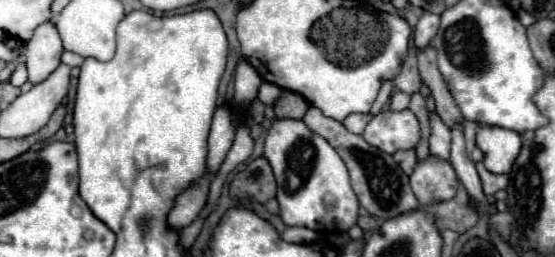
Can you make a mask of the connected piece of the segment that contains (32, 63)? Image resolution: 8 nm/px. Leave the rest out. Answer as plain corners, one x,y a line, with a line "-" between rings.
54,22
40,24
34,30
30,42
20,44
18,52
24,64
28,66
28,80
32,84
40,84
48,74
52,74
58,68
60,56
64,52

